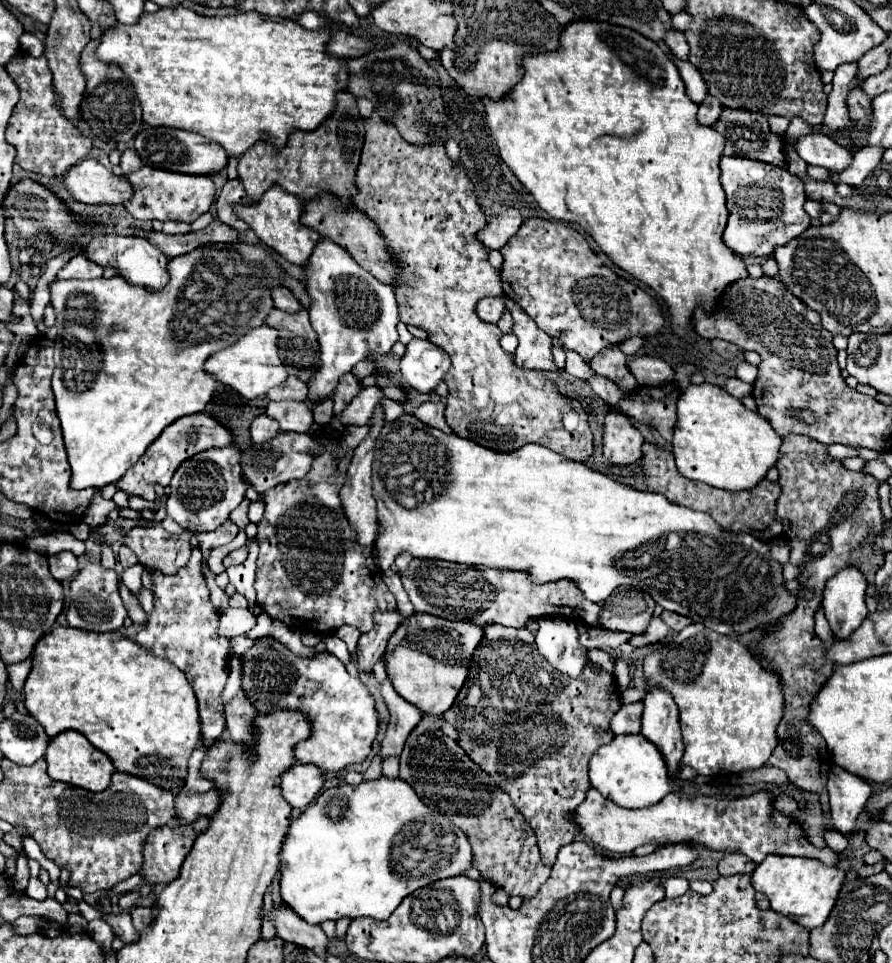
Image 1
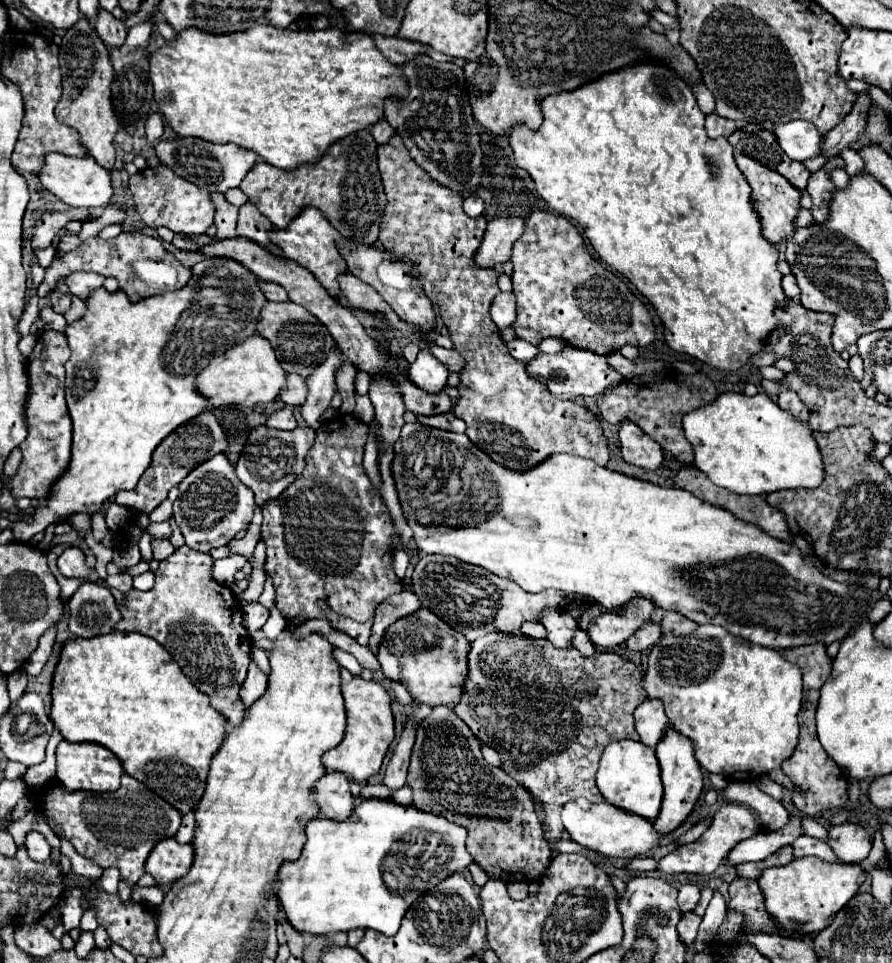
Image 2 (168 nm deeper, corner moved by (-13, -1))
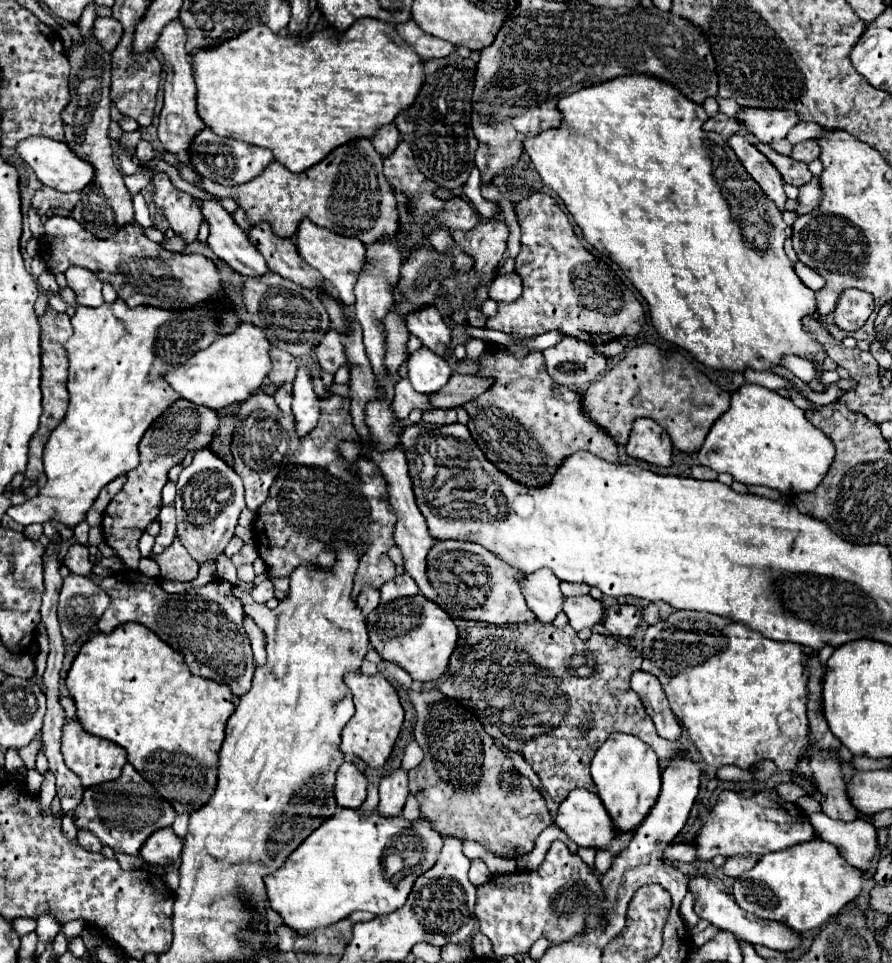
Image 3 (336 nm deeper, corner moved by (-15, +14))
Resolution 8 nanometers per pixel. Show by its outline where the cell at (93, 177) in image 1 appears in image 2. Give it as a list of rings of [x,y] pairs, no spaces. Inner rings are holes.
[[[48,153],[44,155],[44,167],[36,173],[44,189],[48,189],[52,195],[56,195],[60,201],[64,201],[70,207],[106,207],[112,197],[112,183],[110,173],[94,163],[90,157],[68,157],[62,153]]]

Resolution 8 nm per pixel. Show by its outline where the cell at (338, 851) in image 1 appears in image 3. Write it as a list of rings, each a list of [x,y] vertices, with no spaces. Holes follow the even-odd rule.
[[[340,808],[336,816],[324,820],[292,852],[292,856],[288,856],[284,866],[264,878],[272,910],[276,910],[282,916],[284,924],[288,924],[296,932],[310,932],[330,926],[356,910],[366,910],[374,916],[400,910],[412,890],[412,884],[396,886],[388,882],[384,876],[382,856],[390,840],[410,826],[414,828],[414,836],[440,840],[442,848],[444,838],[440,832],[432,830],[432,824],[428,824],[428,820],[418,818],[410,822],[404,816],[386,818],[378,812],[366,816],[352,812],[352,808]]]

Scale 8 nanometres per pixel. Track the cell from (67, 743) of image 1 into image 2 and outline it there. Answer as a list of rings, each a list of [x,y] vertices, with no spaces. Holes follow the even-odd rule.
[[[62,741],[56,749],[56,779],[68,789],[68,791],[114,791],[120,787],[120,777],[124,773],[122,763],[118,757],[104,749],[102,745],[92,745],[92,743],[70,743]]]

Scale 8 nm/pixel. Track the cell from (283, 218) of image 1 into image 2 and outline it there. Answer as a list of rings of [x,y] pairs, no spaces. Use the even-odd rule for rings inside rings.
[[[308,209],[302,211],[302,215],[298,215],[290,227],[286,231],[270,231],[270,239],[274,239],[274,245],[278,245],[278,249],[282,249],[282,253],[296,261],[298,265],[302,265],[304,269],[308,269],[320,283],[322,287],[338,301],[340,297],[340,287],[338,287],[338,275],[346,273],[346,261],[340,255],[336,241],[338,241],[338,231],[334,231],[334,227],[330,227],[330,223],[326,223],[326,217],[318,211],[318,209]]]

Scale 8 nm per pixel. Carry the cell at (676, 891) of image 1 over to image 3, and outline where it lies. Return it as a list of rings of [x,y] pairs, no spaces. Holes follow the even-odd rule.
[[[688,892],[686,898],[682,900],[680,914],[682,914],[682,920],[684,920],[690,928],[698,922],[698,916],[696,916],[696,912],[694,912],[694,904],[696,904],[696,892]]]

